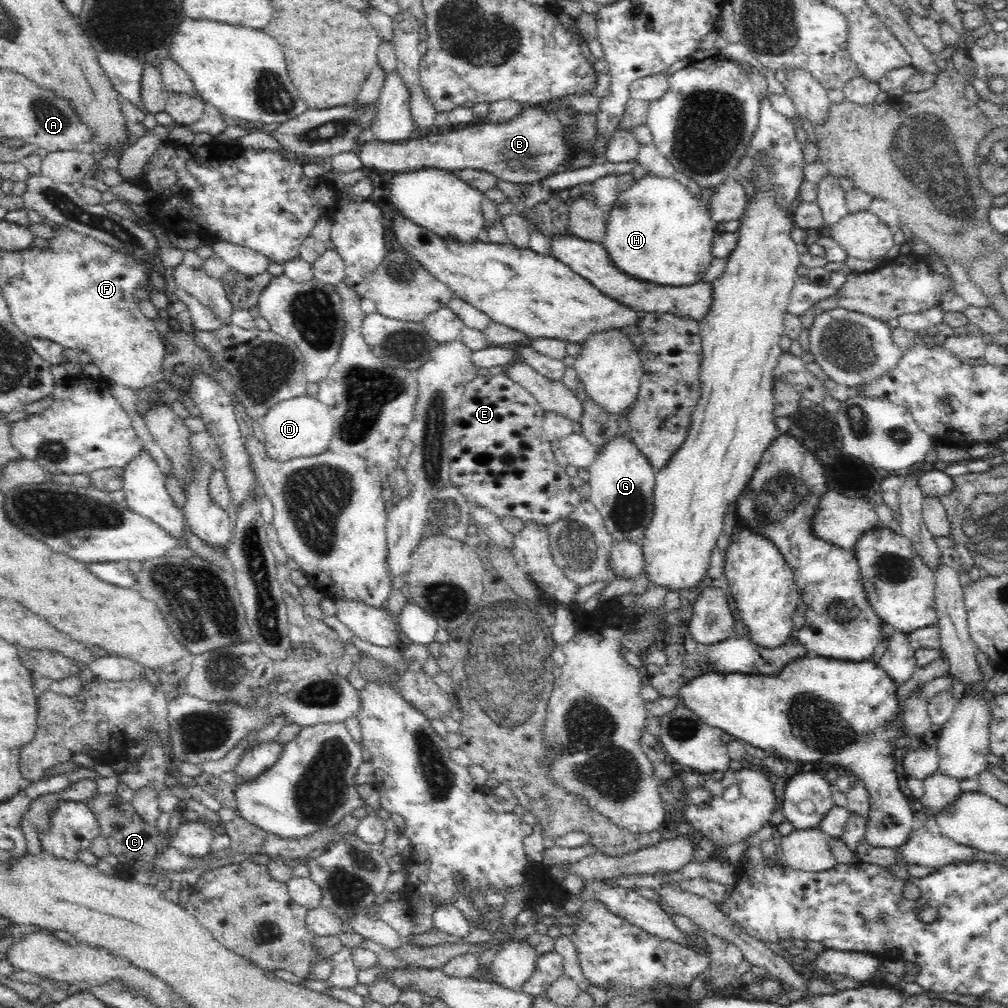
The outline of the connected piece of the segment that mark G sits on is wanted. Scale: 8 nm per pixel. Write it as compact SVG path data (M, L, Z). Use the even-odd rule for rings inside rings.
M618 435L602 446L596 460L588 468L590 493L588 499L604 517L605 527L615 542L629 540L641 543L653 515L656 472L649 460L634 444L630 435Z

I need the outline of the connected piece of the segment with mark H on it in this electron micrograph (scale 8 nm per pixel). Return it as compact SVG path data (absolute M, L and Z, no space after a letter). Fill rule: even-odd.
M646 174L616 196L617 200L607 216L607 229L601 243L620 272L662 287L686 287L702 281L714 258L712 242L715 224L701 198L696 198L685 189L686 187L682 187L674 178L662 179Z

